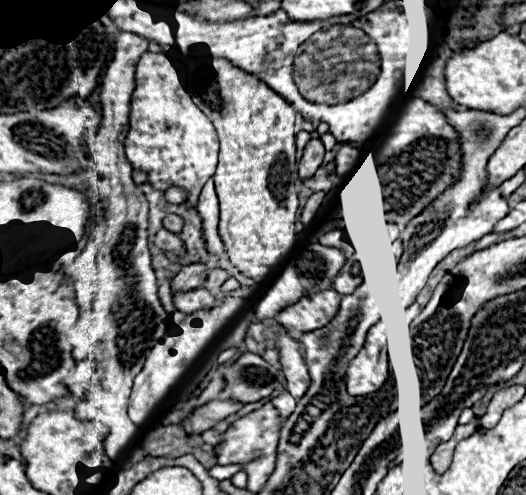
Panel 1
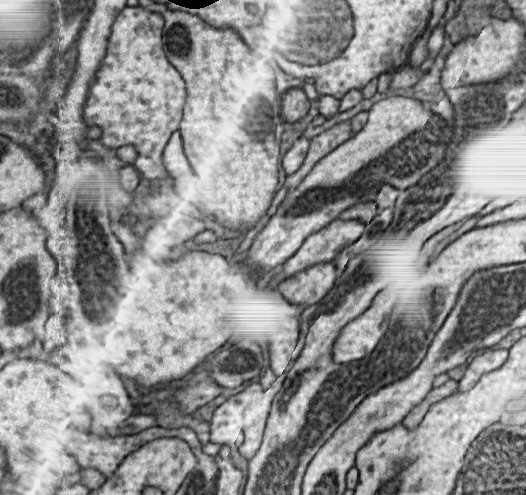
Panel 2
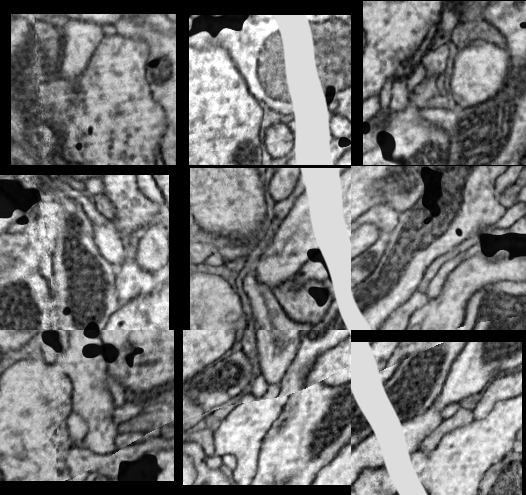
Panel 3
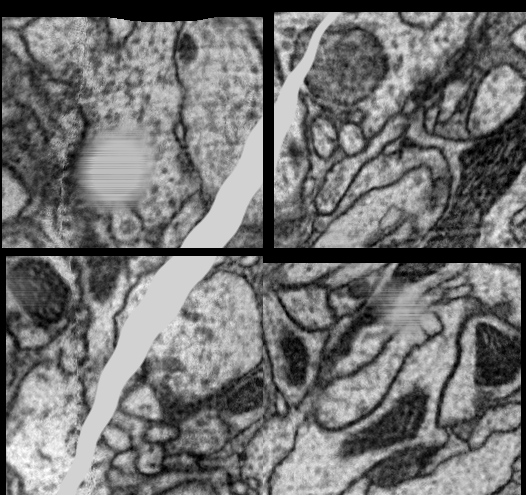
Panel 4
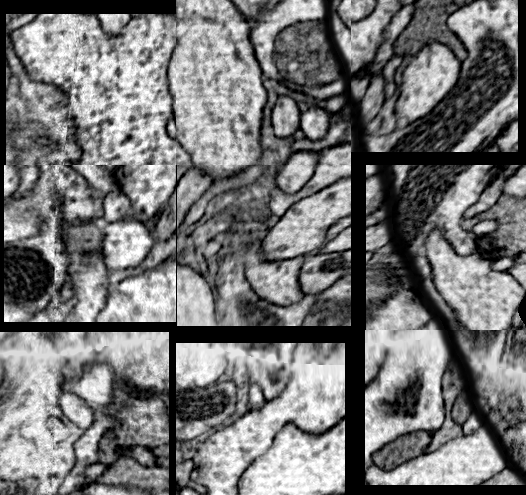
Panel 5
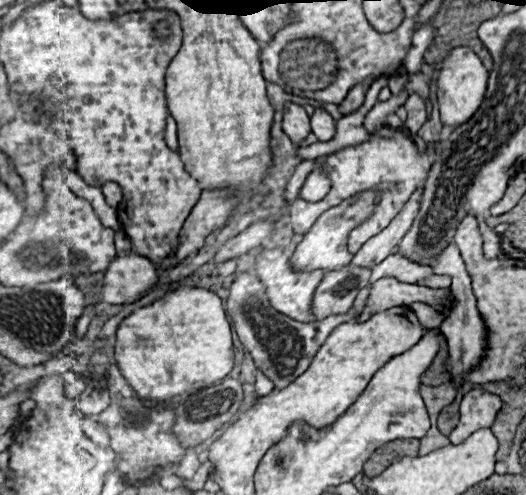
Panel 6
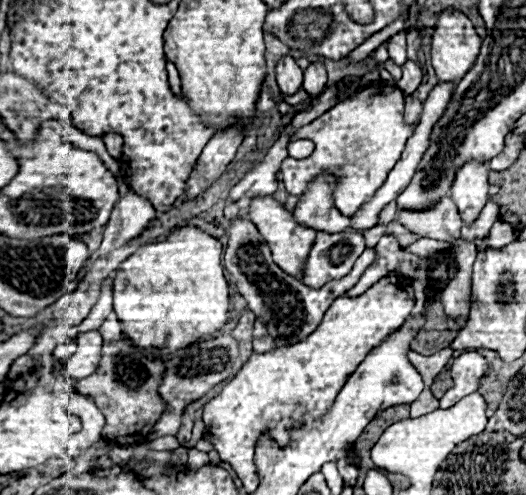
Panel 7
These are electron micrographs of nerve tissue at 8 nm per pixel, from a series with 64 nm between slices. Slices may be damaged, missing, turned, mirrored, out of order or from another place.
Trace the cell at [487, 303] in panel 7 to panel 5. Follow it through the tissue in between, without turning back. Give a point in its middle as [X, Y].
[485, 298]

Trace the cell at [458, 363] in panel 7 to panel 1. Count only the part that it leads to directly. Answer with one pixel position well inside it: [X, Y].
[508, 397]

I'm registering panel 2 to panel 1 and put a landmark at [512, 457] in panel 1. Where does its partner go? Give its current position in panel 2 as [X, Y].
[483, 419]

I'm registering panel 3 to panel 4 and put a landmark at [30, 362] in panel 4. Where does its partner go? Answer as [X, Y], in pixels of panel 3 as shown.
[12, 357]

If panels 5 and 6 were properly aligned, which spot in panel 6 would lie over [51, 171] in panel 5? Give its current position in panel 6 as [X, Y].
[60, 203]

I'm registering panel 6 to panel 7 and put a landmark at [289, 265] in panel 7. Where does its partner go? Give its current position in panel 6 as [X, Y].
[289, 306]

